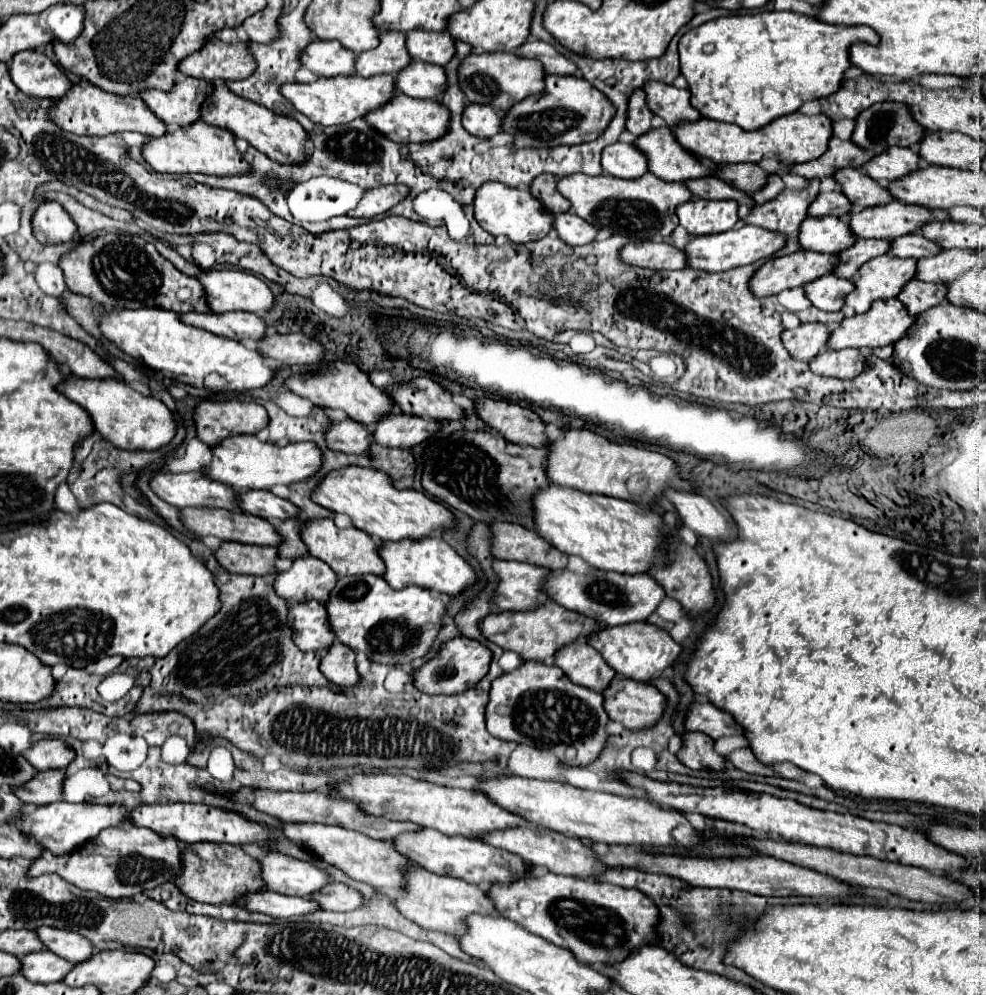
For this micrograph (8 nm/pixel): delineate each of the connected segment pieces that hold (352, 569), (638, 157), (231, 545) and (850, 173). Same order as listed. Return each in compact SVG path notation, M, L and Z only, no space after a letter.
M312 519L306 521L304 527L300 529L300 537L304 545L308 547L308 553L316 559L322 559L328 563L328 567L336 575L362 575L362 573L374 573L380 577L384 565L382 559L378 557L378 545L372 541L368 533L362 533L356 527L340 529L334 525L332 519Z
M612 143L602 153L604 173L622 177L622 179L638 179L648 173L646 155L634 143Z
M224 541L214 553L216 561L228 573L242 575L268 575L274 571L276 547L262 545L244 545L236 541Z
M842 169L842 173L836 173L834 179L842 185L842 191L850 199L854 211L862 211L868 207L886 205L894 201L894 197L886 187L872 181L866 173L858 169Z

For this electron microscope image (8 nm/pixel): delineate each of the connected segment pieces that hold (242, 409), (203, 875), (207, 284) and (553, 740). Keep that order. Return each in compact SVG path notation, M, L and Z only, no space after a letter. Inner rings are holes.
M200 401L192 417L198 439L208 447L230 435L252 435L266 425L266 409L254 401Z
M194 843L184 845L182 849L182 871L176 875L176 887L190 899L200 903L222 905L234 901L234 897L242 897L242 893L262 891L262 877L260 877L260 863L244 853L240 845L216 845L216 843Z
M208 269L196 275L196 279L200 281L204 295L206 295L206 305L214 311L214 313L226 313L226 311L250 311L250 313L258 313L260 317L272 309L274 303L274 295L268 289L268 285L250 273L244 271L230 271L230 269Z
M524 661L514 671L502 673L500 677L492 681L490 699L486 705L486 729L490 735L498 739L524 743L536 749L550 751L566 765L588 765L598 757L598 753L604 749L606 739L608 739L608 733L604 729L604 725L608 723L608 715L602 703L604 699L600 693L572 683L556 665Z

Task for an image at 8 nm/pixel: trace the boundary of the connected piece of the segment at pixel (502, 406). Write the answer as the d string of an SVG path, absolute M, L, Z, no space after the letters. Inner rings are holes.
M490 397L474 399L474 411L492 429L496 429L506 441L518 445L546 445L544 423L536 413L516 403L496 401Z

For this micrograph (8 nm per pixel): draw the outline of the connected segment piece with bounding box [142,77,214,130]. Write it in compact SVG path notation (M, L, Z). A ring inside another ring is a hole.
M178 79L178 85L170 93L150 89L142 95L146 105L166 121L169 130L185 129L200 119L200 107L214 91L214 85L206 79Z

